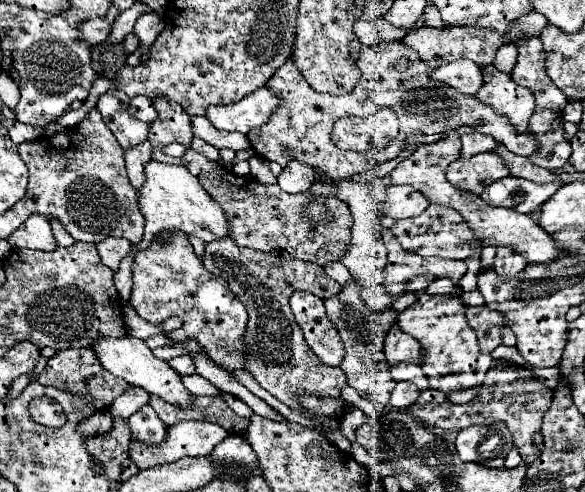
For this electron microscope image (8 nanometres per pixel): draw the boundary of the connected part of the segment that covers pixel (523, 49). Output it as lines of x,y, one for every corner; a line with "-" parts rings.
536,36
518,40
518,52
518,62
510,74
512,80
520,86
530,88
536,96
538,106
562,110
568,100
562,96
562,90
550,84
550,78
546,76
546,70
542,66
542,42

